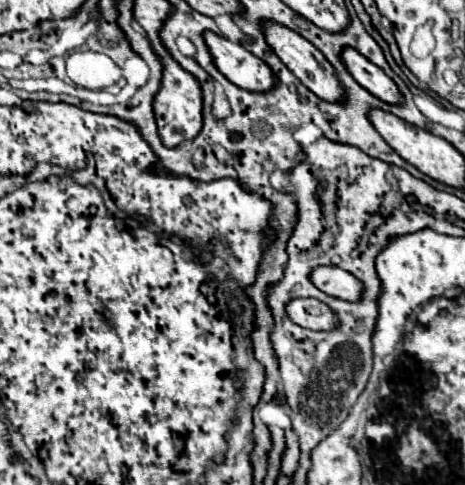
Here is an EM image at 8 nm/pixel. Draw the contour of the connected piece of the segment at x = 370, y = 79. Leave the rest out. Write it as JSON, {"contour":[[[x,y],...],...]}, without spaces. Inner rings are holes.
{"contour":[[[346,48],[342,52],[342,60],[346,62],[346,68],[354,76],[354,80],[360,86],[364,86],[370,94],[374,94],[376,98],[380,98],[386,104],[400,106],[404,102],[404,98],[400,94],[398,86],[394,84],[394,80],[388,78],[384,74],[384,70],[380,70],[378,66],[374,66],[372,62],[368,62],[366,58],[362,58],[356,50]]]}

